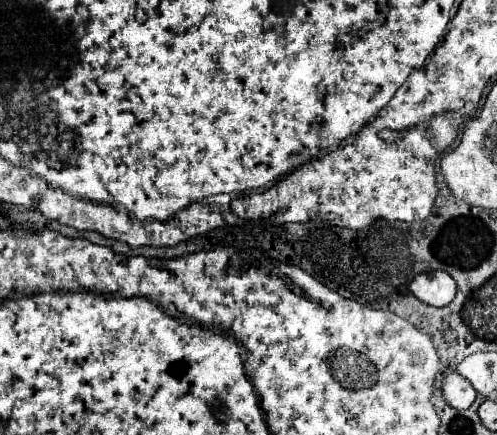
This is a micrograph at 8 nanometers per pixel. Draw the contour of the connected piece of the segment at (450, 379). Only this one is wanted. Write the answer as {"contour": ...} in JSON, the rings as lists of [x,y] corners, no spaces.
{"contour":[[[450,373],[442,383],[442,397],[454,409],[468,409],[476,397],[476,391],[464,377]]]}

